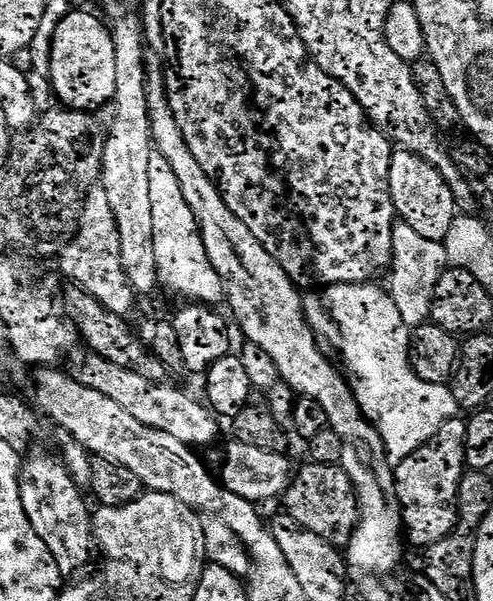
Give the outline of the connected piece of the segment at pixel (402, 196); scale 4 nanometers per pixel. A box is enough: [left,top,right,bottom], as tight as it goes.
[389,150,459,241]

